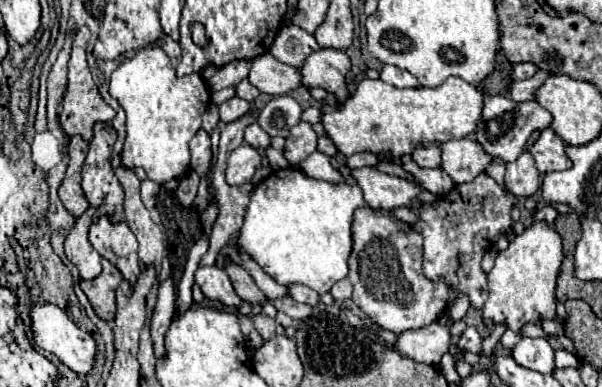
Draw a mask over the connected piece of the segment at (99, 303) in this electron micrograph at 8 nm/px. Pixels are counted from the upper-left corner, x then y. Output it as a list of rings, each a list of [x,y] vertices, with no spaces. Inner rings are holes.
[[[106,258],[102,260],[102,274],[96,276],[94,280],[82,280],[80,288],[84,290],[84,294],[88,296],[90,304],[94,306],[96,314],[104,320],[114,320],[116,314],[116,300],[114,300],[114,292],[118,288],[118,284],[122,282],[122,274],[120,270],[110,264]]]

